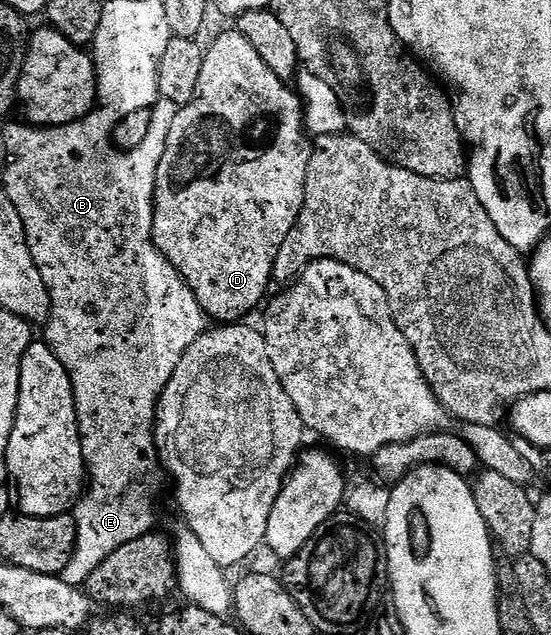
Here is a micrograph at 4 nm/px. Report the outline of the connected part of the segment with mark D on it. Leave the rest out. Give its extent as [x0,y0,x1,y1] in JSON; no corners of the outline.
[153,29,311,325]

